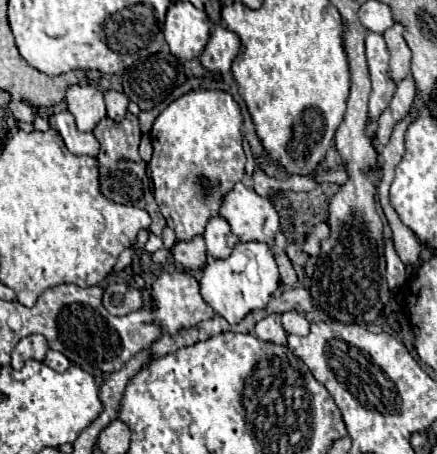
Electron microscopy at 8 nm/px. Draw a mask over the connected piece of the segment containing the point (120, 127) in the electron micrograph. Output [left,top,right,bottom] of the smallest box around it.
[94,112,158,210]

